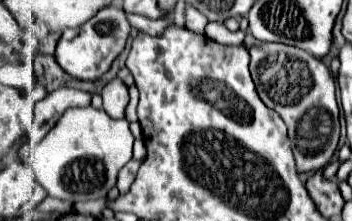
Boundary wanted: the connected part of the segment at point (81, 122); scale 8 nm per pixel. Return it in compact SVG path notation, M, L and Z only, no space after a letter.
M93 106L69 108L55 128L35 144L31 168L49 196L73 202L99 200L115 186L119 170L131 160L133 134L127 120L111 120Z

